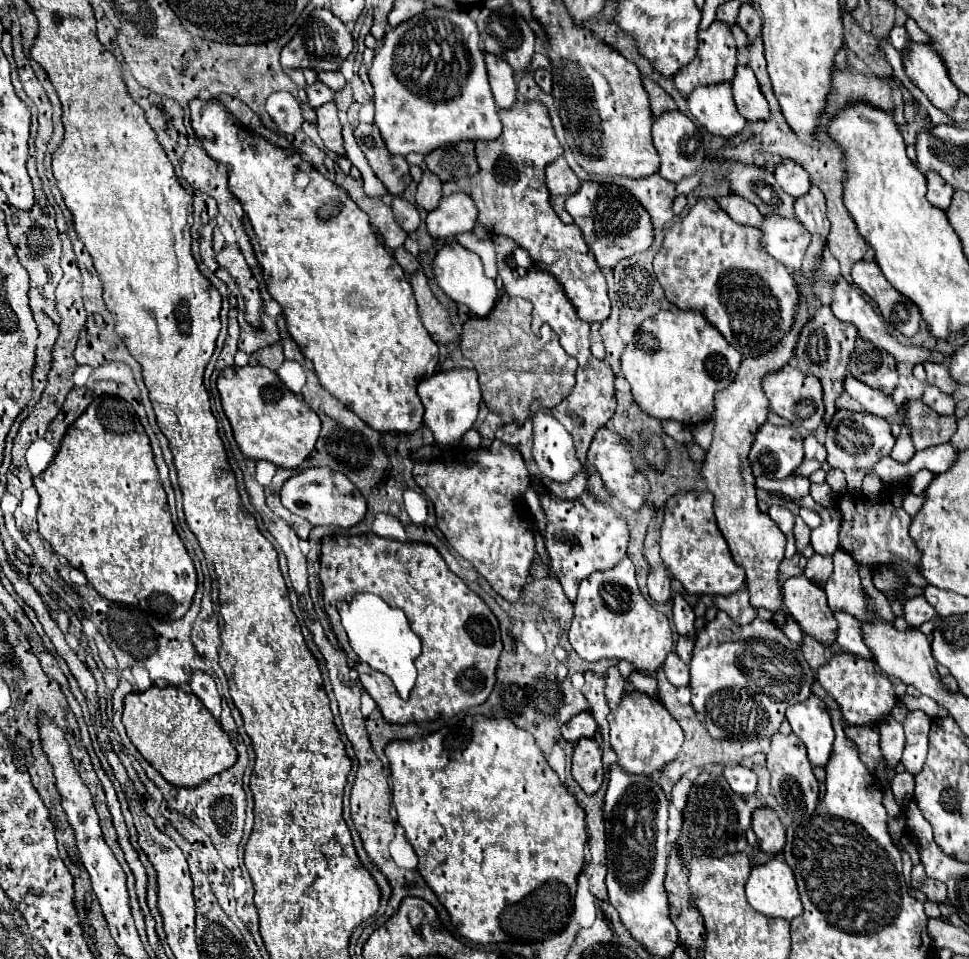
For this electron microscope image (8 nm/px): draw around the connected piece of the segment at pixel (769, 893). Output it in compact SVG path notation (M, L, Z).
M771 858L755 866L745 892L749 904L763 916L793 920L803 912L793 872L783 858Z

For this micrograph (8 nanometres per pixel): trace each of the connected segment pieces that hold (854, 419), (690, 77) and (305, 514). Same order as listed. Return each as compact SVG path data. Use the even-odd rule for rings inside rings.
M837 410L831 426L827 428L825 448L827 448L827 462L831 468L843 470L847 478L847 488L851 492L861 490L863 478L869 474L869 470L895 446L895 438L891 436L891 426L873 414L867 412L853 412L853 410Z
M715 20L707 30L699 30L699 46L693 62L685 64L675 74L675 86L677 90L687 96L695 86L699 84L713 84L713 82L731 82L737 68L737 44L731 32L731 26L727 22Z
M327 466L307 468L291 476L281 488L281 502L291 514L305 518L313 526L351 528L359 524L367 512L367 502L359 492L359 488L345 474L335 472Z

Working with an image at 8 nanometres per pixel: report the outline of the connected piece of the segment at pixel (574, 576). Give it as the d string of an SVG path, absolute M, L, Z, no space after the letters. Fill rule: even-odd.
M545 494L541 496L541 506L547 514L549 530L545 548L567 598L575 600L581 580L585 580L593 572L611 570L613 566L617 566L617 562L621 562L621 558L625 558L629 538L627 522L609 504L597 502L589 494L577 500L563 500L553 498L553 494Z

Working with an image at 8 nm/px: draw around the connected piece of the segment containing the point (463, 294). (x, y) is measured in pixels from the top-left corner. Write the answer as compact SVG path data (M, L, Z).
M457 240L445 242L445 246L437 252L433 260L433 276L451 300L455 300L457 304L465 304L475 316L485 318L485 314L489 314L497 302L499 290L495 286L495 280L485 276L481 258L475 252L463 248Z

